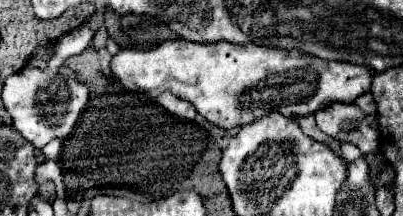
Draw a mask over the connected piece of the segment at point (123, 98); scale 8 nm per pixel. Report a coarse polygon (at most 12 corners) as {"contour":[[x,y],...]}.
{"contour":[[149,97],[89,99],[59,165],[67,195],[225,191],[205,129]]}

